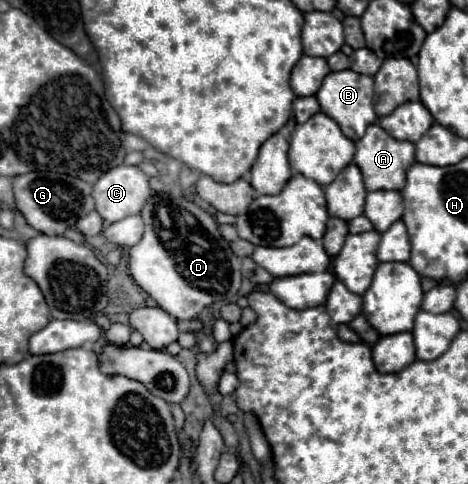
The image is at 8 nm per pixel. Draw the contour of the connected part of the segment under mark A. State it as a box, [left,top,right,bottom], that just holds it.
[354,123,414,191]

